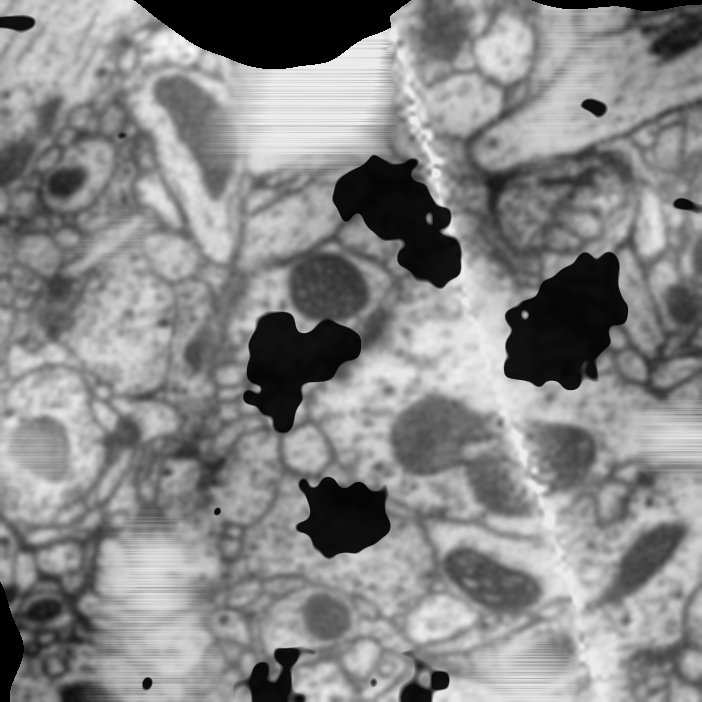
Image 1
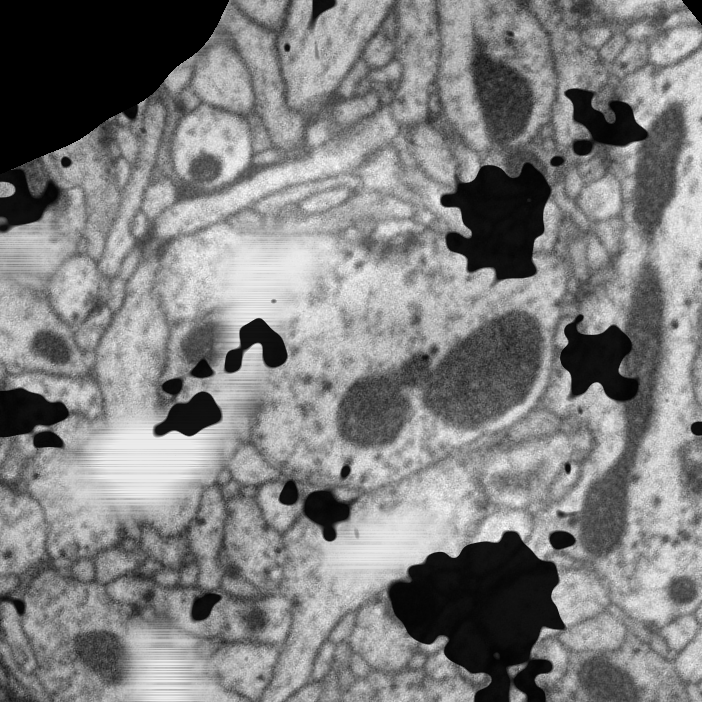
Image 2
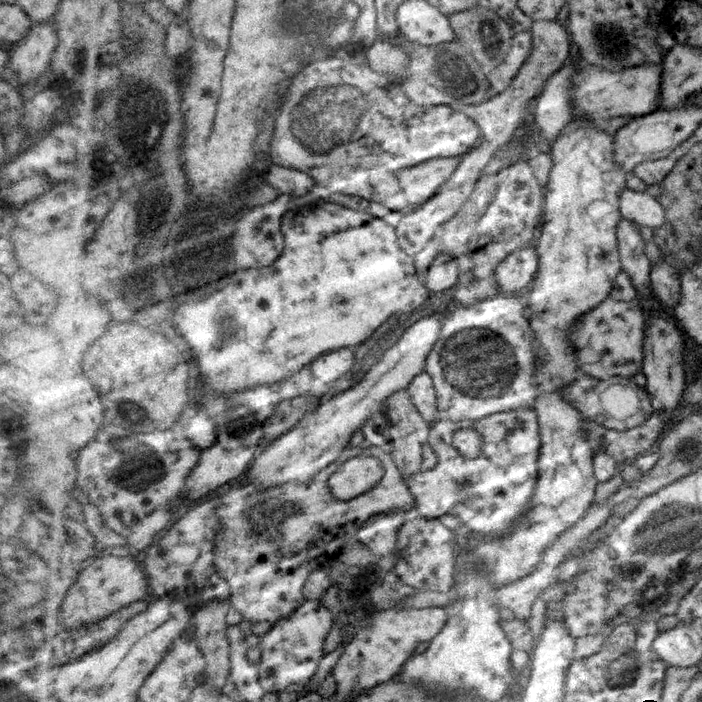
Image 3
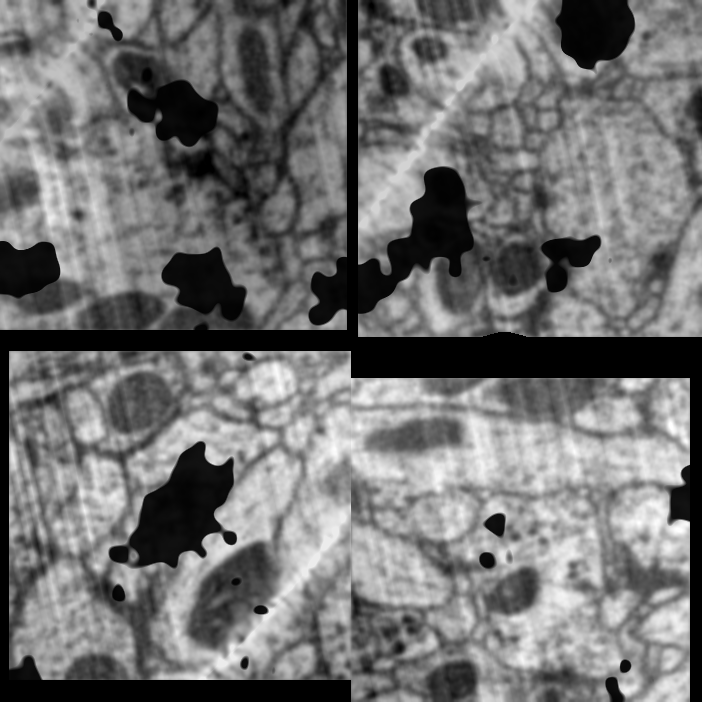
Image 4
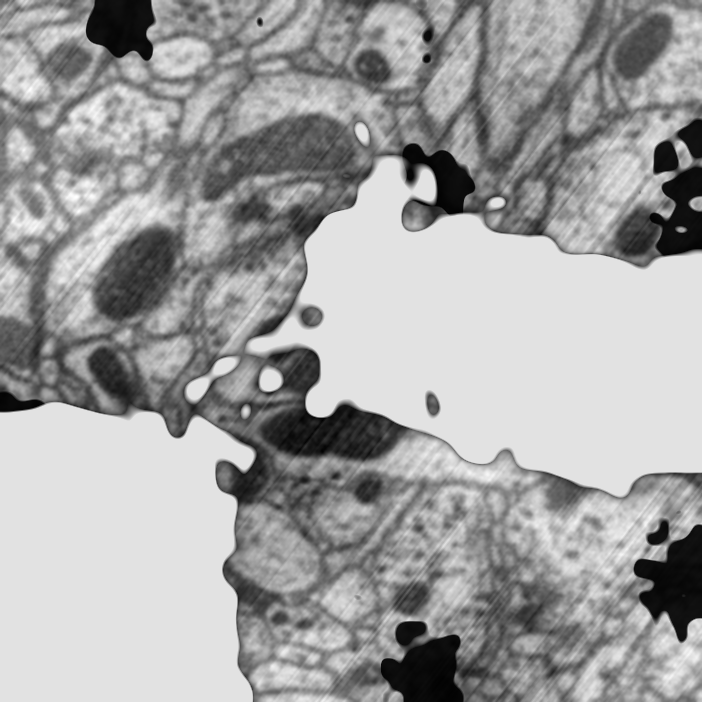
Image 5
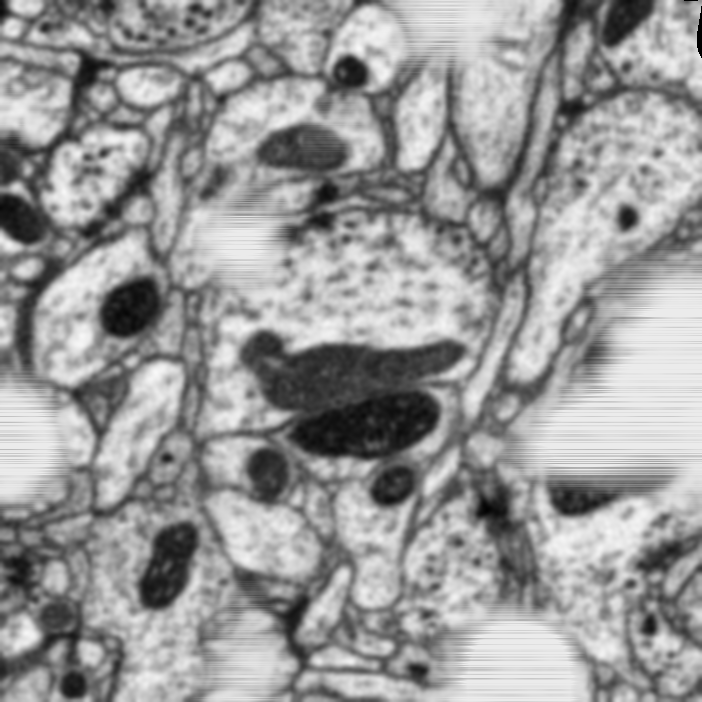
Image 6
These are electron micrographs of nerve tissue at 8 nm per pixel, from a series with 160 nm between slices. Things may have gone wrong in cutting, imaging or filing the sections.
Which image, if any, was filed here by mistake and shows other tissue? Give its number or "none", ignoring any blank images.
3

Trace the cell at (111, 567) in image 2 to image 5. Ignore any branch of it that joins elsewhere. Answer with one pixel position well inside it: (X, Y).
(32, 206)

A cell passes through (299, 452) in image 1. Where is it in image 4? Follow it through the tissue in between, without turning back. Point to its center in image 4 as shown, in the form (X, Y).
(301, 662)

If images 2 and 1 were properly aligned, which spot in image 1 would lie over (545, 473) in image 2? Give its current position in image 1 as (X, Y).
(519, 593)

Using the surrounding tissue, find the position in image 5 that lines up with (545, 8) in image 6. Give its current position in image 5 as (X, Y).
(567, 22)

